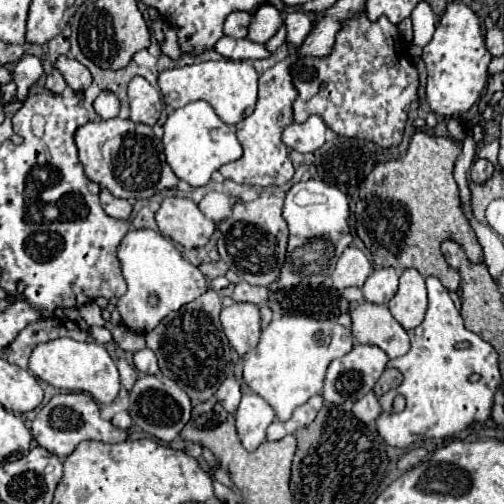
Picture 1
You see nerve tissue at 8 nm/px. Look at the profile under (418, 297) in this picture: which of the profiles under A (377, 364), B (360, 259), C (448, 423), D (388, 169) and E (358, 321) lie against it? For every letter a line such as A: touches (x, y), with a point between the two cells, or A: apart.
A: apart
B: apart
C: touches (427, 306)
D: touches (414, 268)
E: touches (395, 318)

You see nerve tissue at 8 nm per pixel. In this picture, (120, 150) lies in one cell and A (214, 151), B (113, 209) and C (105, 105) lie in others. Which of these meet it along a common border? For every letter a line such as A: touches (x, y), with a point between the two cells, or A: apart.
A: touches (167, 162)
B: touches (116, 196)
C: touches (108, 118)

